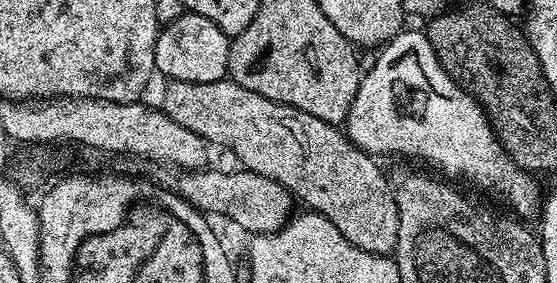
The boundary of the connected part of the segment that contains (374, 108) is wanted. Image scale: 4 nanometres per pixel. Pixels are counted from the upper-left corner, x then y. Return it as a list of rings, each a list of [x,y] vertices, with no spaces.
[[[410,28],[402,29],[400,34],[397,34],[389,42],[385,43],[384,46],[380,47],[378,54],[381,55],[374,60],[373,67],[371,67],[370,70],[368,67],[368,69],[362,73],[357,95],[351,104],[349,115],[346,116],[343,123],[344,133],[347,135],[349,141],[354,142],[354,144],[357,145],[359,149],[365,151],[366,154],[374,156],[382,156],[381,154],[402,154],[405,158],[422,158],[427,165],[434,166],[435,169],[442,170],[445,174],[450,174],[450,176],[445,175],[450,179],[465,178],[481,188],[498,187],[511,202],[512,206],[518,211],[515,211],[518,215],[533,213],[539,206],[539,196],[541,194],[538,182],[532,179],[534,177],[528,171],[522,170],[521,167],[516,165],[512,158],[509,157],[509,154],[503,149],[501,142],[498,141],[497,135],[493,131],[493,123],[490,122],[486,110],[439,64],[439,60],[435,56],[435,48],[431,48],[431,44],[429,43],[428,33],[421,31],[420,34],[417,30],[409,29]]]

